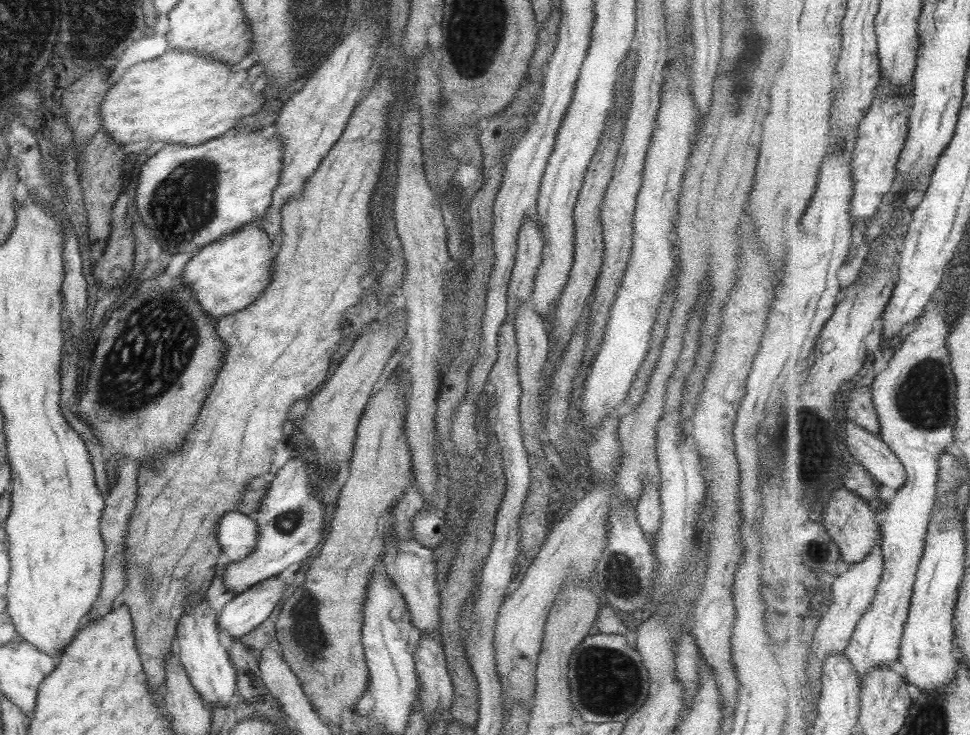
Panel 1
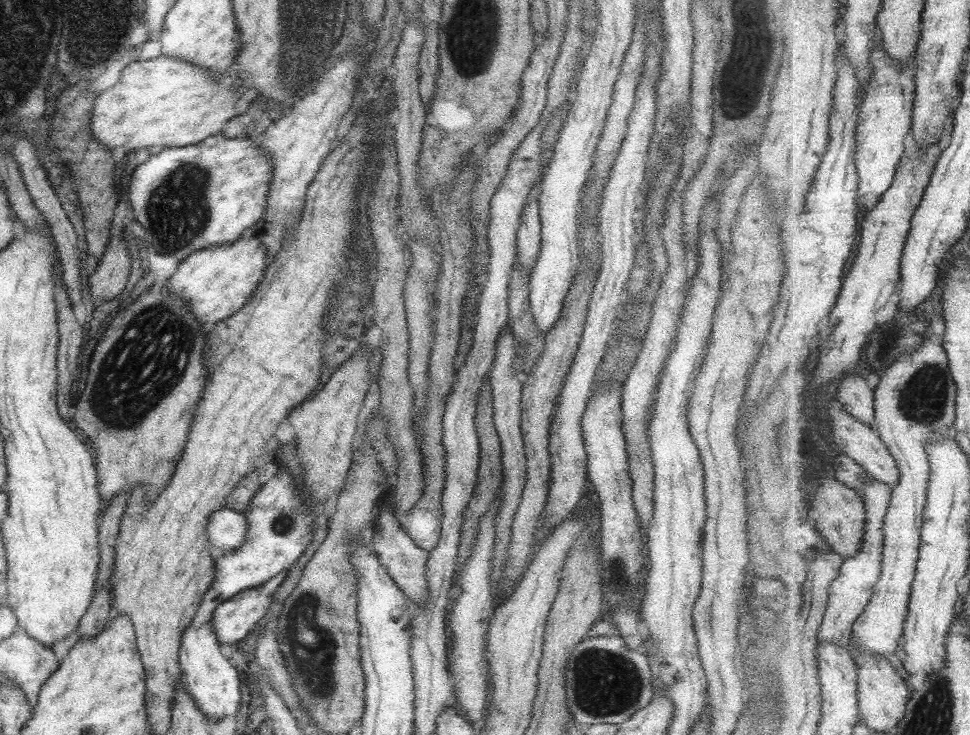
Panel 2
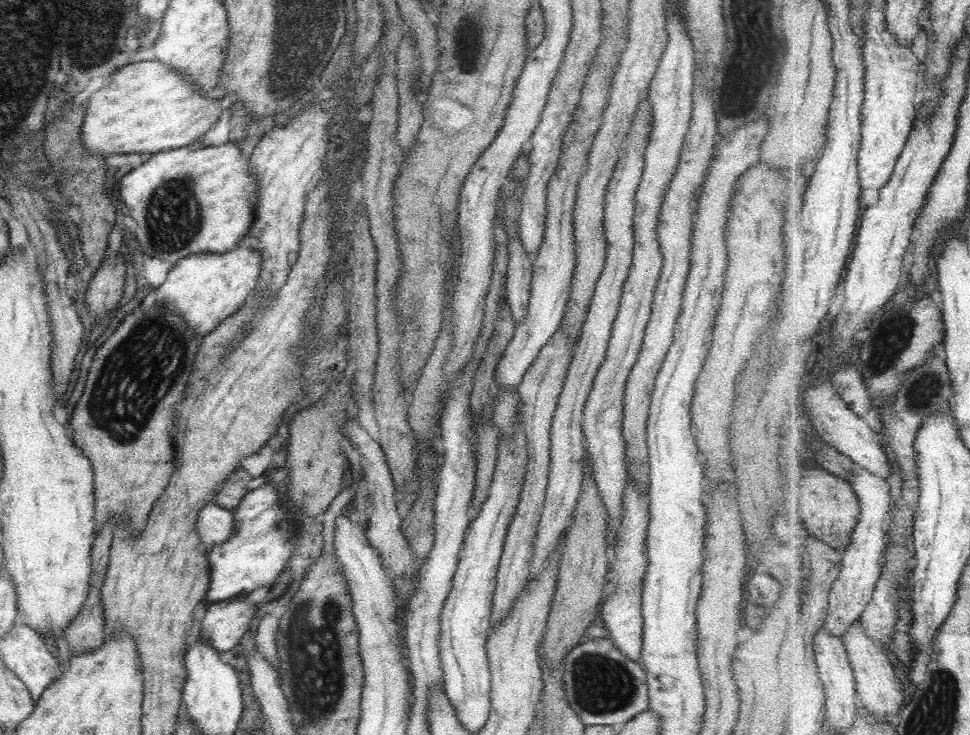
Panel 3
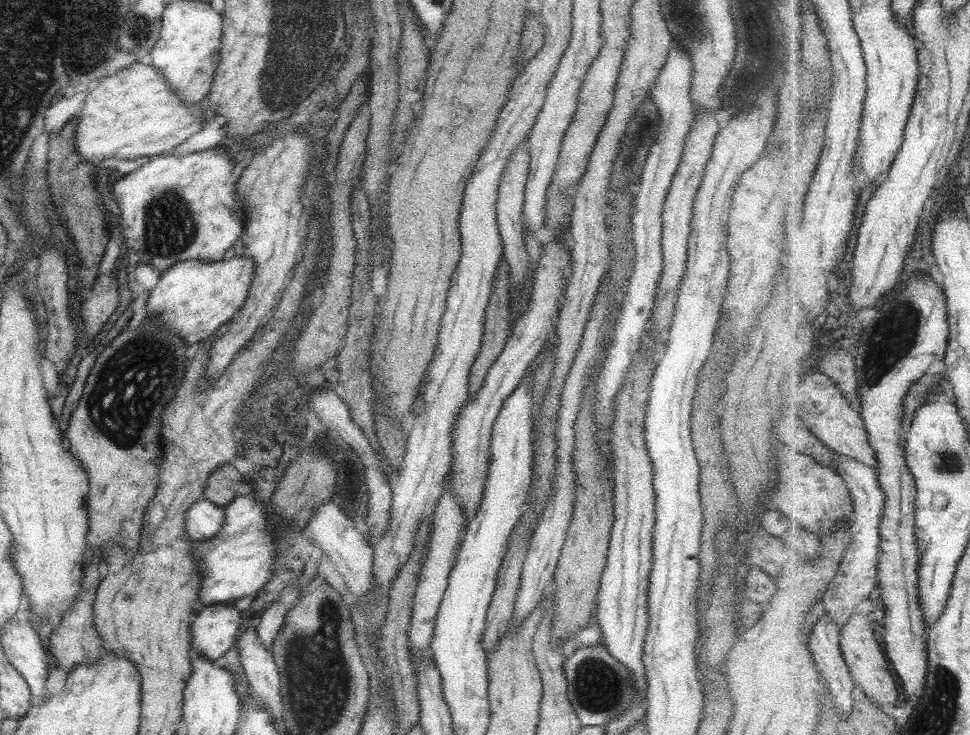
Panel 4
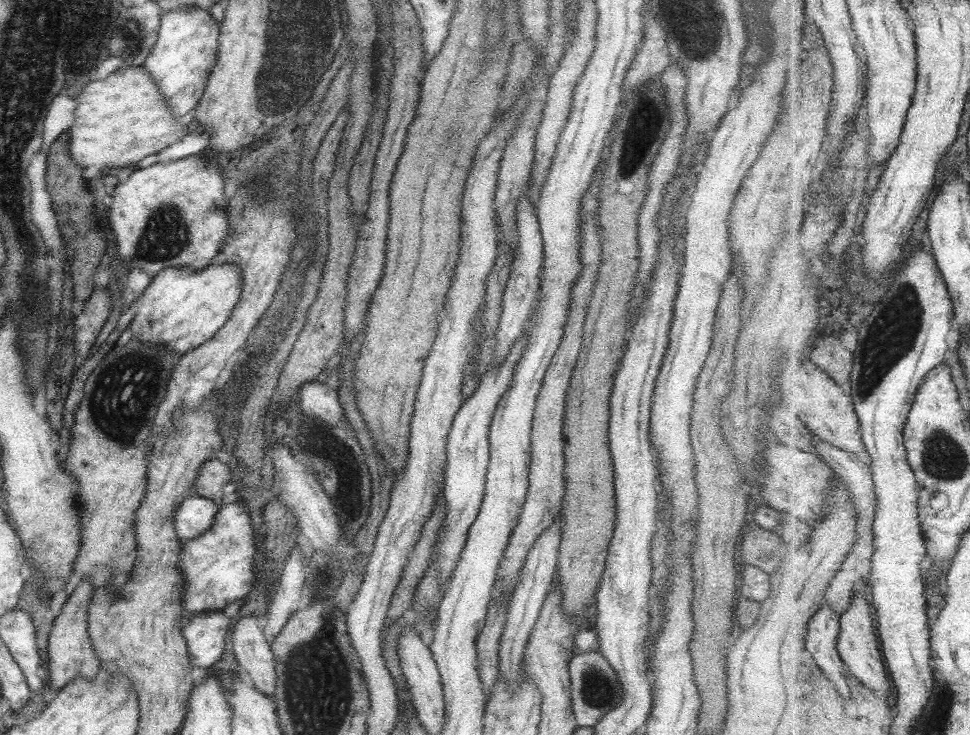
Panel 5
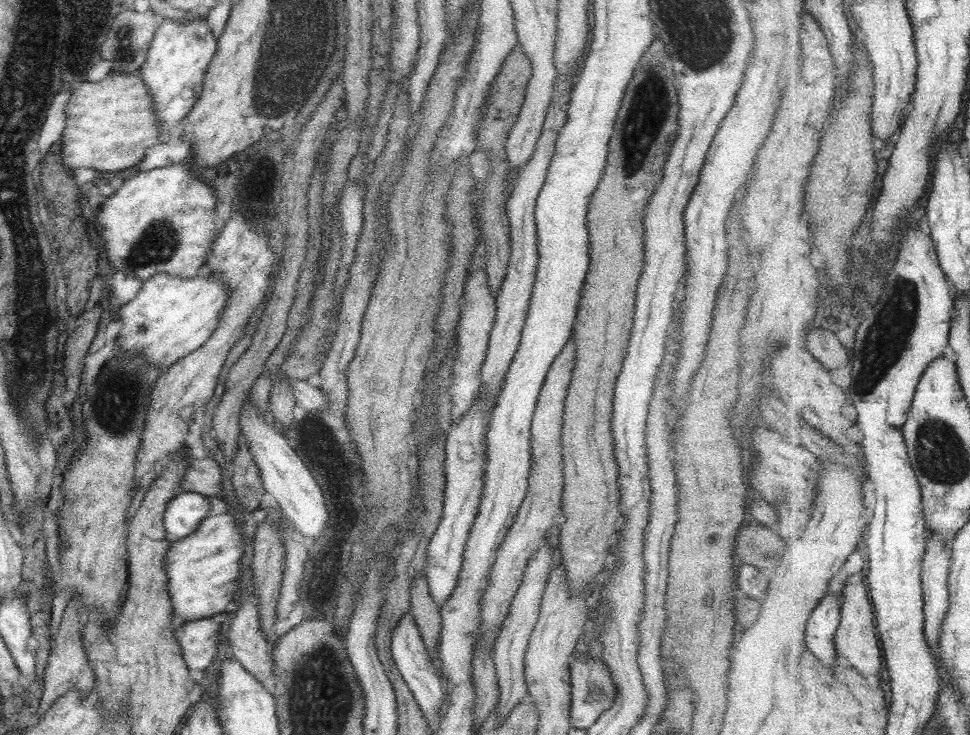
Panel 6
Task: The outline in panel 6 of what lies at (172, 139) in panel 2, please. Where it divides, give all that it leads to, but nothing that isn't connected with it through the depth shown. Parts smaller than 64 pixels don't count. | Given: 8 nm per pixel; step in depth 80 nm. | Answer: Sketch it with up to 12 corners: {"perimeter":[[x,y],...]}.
{"perimeter":[[138,71],[64,102],[63,166],[107,176],[160,143]]}

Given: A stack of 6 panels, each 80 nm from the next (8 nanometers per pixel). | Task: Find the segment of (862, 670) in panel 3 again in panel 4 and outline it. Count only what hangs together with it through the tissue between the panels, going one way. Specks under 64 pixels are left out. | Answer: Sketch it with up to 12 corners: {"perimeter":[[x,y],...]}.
{"perimeter":[[868,615],[840,629],[858,691],[894,706],[899,682]]}

